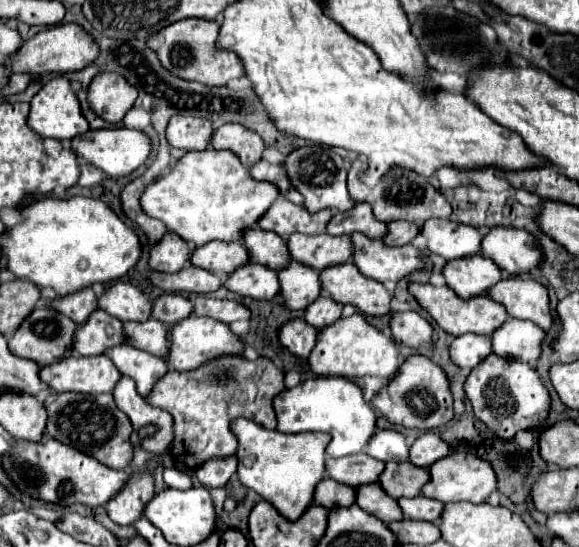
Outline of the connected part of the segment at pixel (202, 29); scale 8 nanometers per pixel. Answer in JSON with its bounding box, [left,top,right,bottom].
[147,19,243,87]

